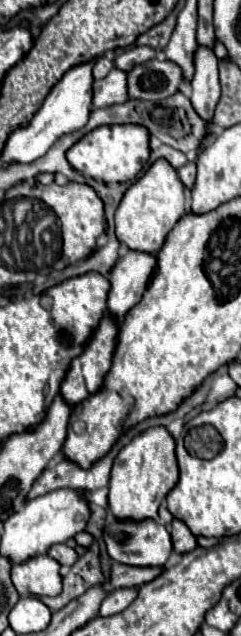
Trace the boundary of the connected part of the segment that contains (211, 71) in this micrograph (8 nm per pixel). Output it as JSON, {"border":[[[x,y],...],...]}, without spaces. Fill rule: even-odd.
{"border":[[[198,47],[196,55],[194,55],[194,63],[196,63],[196,73],[194,73],[194,79],[192,79],[190,103],[192,103],[194,111],[206,121],[206,129],[208,129],[208,135],[200,145],[200,149],[202,149],[202,147],[206,147],[208,139],[216,131],[214,123],[212,123],[212,117],[214,117],[216,103],[220,101],[218,59],[210,49]]]}

